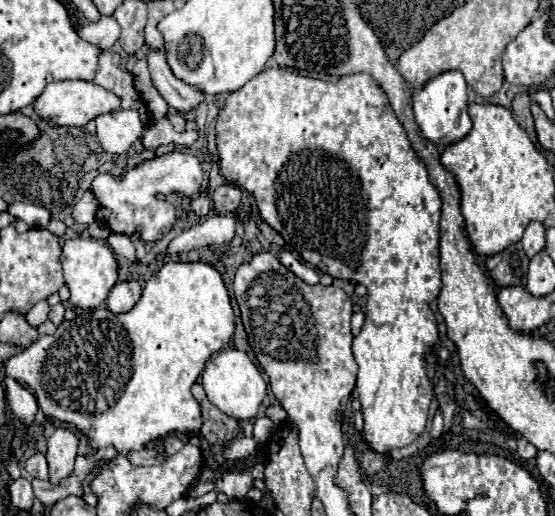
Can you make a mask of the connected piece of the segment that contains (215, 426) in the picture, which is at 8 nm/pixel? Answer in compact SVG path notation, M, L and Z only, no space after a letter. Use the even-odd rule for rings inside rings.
M196 382L192 386L192 394L194 398L200 402L202 408L202 428L200 434L210 442L210 444L226 444L228 440L236 438L238 434L238 420L222 414L216 406L212 406L202 390L202 384ZM230 418L230 420L228 420Z

